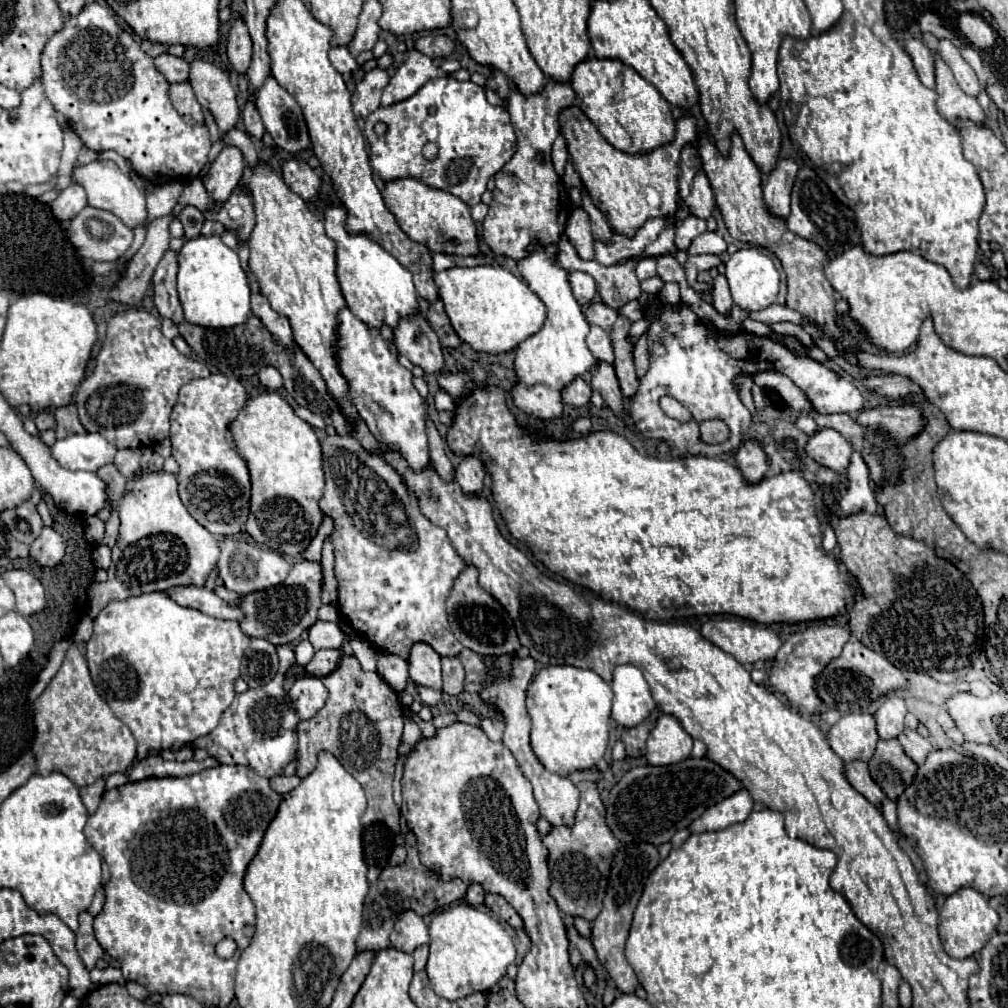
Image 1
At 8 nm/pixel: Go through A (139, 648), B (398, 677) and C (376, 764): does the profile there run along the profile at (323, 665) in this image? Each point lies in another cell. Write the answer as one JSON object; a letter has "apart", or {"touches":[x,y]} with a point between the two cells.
{"A":"apart","B":"apart","C":{"touches":[334,668]}}

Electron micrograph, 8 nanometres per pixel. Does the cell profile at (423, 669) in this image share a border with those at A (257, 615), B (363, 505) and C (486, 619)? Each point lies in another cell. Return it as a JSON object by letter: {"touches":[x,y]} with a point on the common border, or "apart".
{"A":"apart","B":{"touches":[427,644]},"C":"apart"}

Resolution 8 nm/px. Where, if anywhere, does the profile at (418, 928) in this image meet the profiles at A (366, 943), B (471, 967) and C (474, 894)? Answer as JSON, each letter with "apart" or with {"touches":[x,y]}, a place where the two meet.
{"A":{"touches":[397,919]},"B":{"touches":[428,933]},"C":"apart"}

